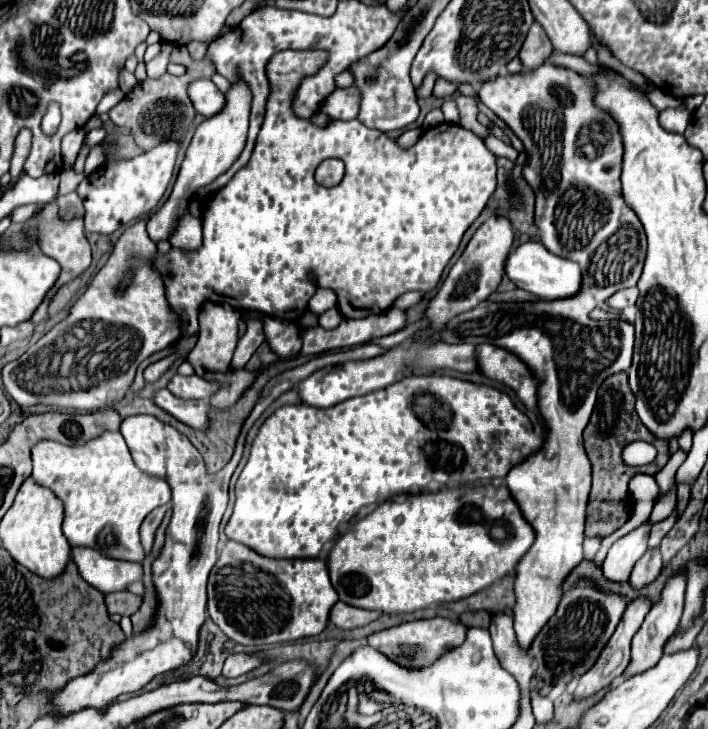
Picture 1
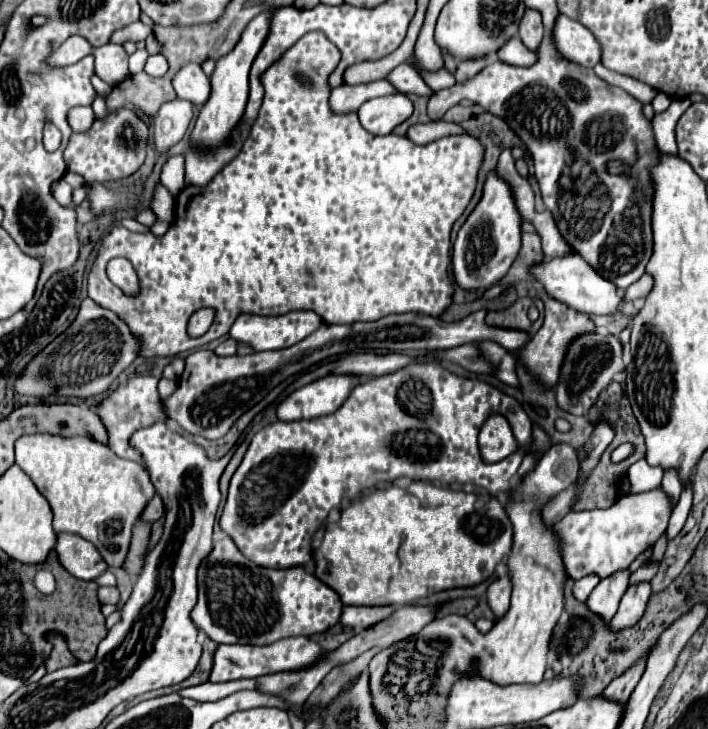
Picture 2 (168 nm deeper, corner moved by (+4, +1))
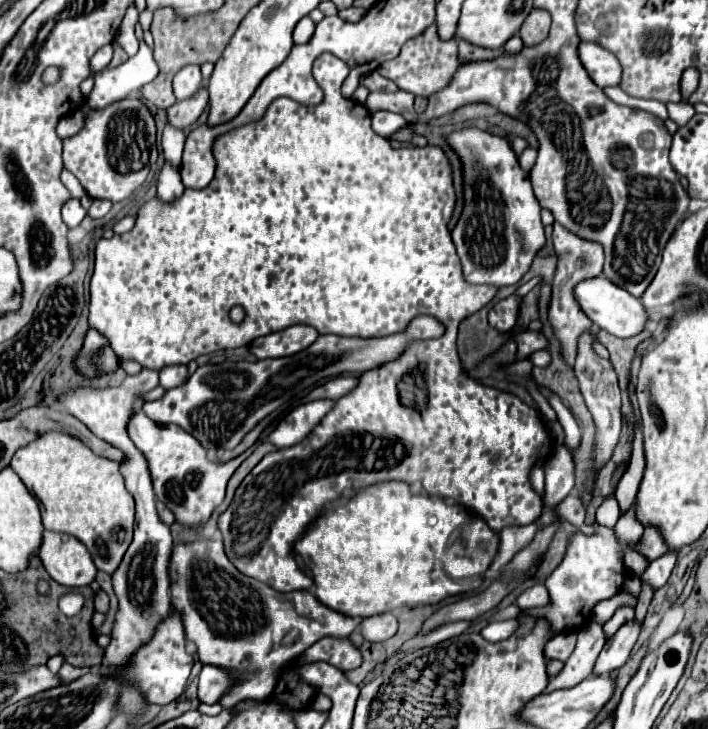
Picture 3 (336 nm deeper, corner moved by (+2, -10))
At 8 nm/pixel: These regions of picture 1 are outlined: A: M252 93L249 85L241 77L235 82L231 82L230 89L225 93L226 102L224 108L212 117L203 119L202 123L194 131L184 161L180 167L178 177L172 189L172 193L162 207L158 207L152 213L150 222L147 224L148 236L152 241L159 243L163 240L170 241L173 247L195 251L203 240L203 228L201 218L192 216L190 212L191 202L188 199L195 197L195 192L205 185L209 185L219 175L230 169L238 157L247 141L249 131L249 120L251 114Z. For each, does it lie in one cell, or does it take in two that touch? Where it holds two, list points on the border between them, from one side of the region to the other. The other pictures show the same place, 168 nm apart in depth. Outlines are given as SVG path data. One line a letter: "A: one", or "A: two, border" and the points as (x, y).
A: two, border (189, 211), (184, 212), (176, 220), (170, 236), (166, 239)

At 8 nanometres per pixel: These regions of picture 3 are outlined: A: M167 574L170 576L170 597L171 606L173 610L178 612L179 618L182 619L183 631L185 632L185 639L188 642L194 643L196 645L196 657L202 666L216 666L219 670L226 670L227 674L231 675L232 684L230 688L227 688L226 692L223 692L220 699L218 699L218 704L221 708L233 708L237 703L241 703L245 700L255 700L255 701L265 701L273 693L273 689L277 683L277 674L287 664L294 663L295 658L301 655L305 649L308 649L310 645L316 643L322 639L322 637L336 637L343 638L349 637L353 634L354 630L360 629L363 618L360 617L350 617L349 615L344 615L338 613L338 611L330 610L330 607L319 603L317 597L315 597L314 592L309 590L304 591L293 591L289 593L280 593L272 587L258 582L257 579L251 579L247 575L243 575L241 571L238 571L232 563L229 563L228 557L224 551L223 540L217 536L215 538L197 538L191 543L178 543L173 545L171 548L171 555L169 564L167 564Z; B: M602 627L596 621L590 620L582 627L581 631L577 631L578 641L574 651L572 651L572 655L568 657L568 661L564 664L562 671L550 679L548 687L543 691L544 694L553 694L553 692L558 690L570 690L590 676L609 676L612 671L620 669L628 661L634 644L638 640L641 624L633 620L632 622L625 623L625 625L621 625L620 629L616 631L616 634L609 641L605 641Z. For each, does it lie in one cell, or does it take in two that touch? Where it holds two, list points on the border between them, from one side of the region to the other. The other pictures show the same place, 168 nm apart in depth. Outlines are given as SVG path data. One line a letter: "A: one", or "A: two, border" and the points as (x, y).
A: one
B: two, border (606, 641), (595, 658), (591, 671), (593, 675)

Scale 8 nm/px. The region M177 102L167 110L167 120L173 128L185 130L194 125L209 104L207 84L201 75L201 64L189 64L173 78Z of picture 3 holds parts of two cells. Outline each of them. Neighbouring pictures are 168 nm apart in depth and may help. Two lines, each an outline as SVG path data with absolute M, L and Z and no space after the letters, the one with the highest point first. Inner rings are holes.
M189 64L178 70L173 78L173 92L177 101L189 99L204 84L201 64Z
M204 83L202 88L198 88L194 95L189 99L177 101L174 106L170 106L167 110L167 120L173 128L185 130L194 125L209 104L209 92L207 84Z

